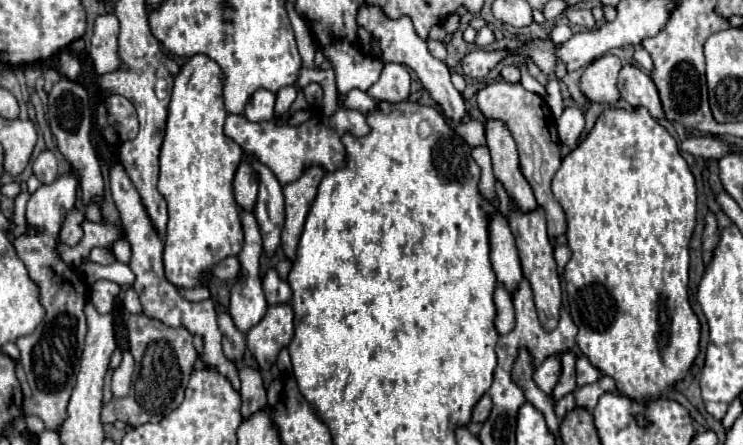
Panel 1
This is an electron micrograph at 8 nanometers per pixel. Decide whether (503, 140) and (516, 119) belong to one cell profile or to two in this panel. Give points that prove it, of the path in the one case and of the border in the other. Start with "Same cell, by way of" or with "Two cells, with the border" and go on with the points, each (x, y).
Two cells, with the border (483, 119), (494, 117), (496, 120), (507, 123), (507, 127), (511, 130), (519, 150), (521, 171), (527, 178), (528, 184), (533, 188), (538, 206)

